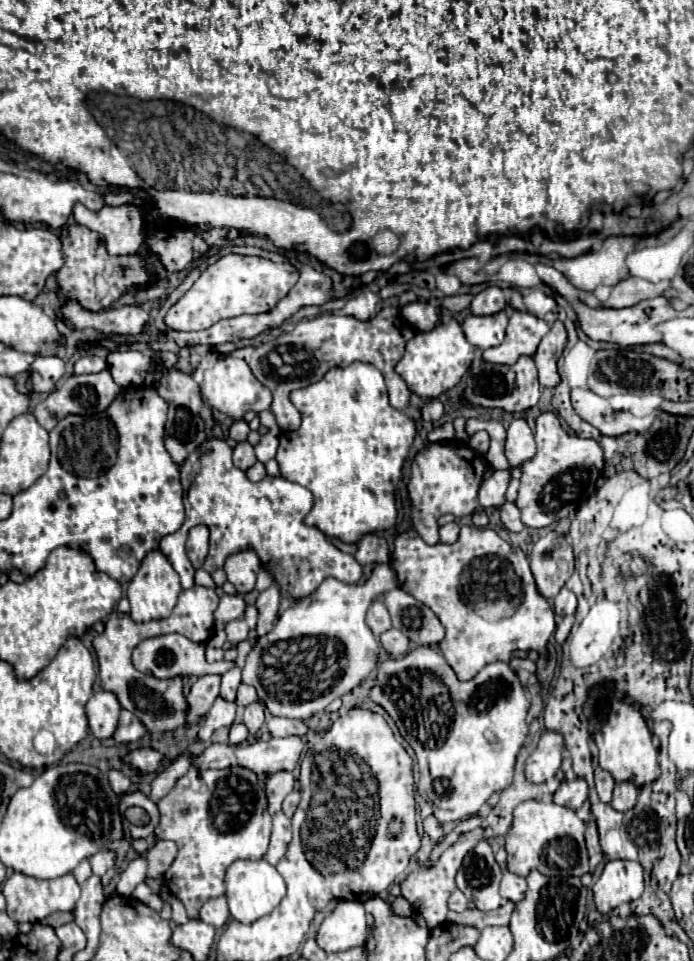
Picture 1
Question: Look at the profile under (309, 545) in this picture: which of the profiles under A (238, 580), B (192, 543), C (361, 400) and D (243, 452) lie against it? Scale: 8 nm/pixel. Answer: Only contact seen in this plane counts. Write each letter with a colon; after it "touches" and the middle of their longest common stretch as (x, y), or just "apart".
A: touches (242, 551)
B: touches (208, 544)
C: touches (311, 506)
D: touches (235, 464)

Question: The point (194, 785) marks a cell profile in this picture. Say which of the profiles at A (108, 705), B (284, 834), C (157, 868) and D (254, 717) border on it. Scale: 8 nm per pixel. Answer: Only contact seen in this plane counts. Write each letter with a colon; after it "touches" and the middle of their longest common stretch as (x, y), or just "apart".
A: apart
B: touches (270, 835)
C: touches (176, 853)
D: apart

